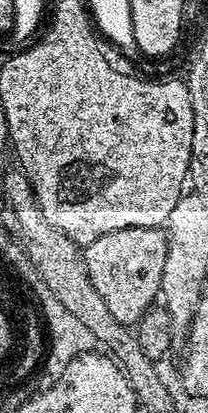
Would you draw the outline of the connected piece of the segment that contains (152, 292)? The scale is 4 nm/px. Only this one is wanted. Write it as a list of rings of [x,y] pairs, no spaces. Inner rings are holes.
[[[121,228],[117,232],[105,232],[87,246],[82,247],[83,263],[89,280],[101,300],[105,300],[116,320],[126,324],[138,323],[139,319],[156,305],[162,288],[162,272],[165,269],[168,235],[159,228]]]

